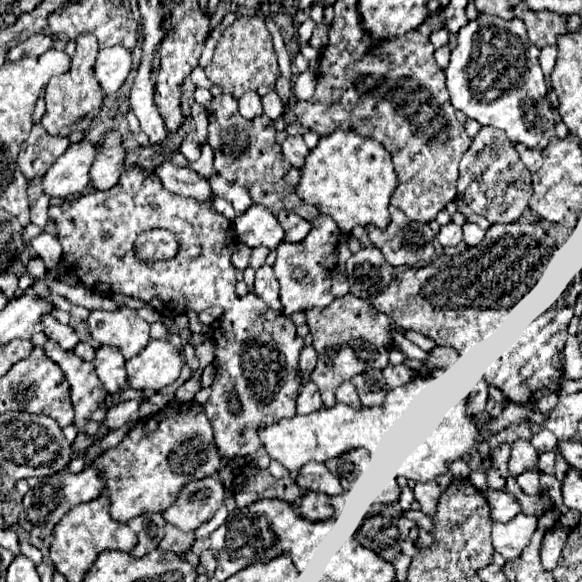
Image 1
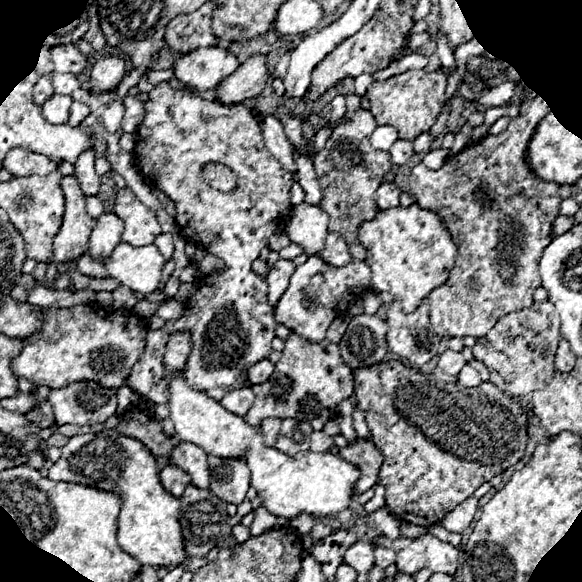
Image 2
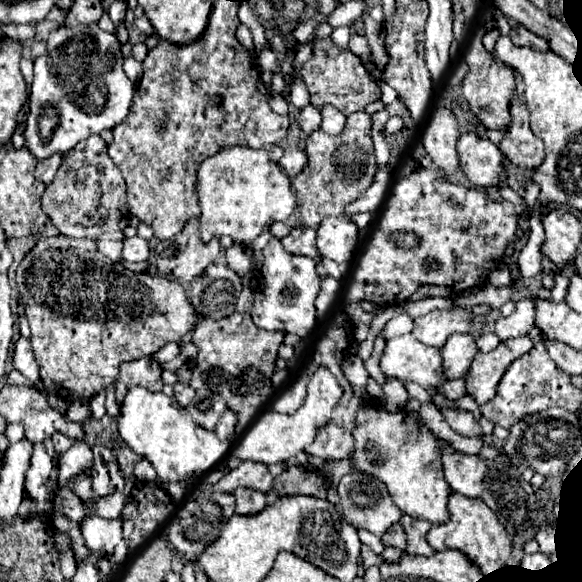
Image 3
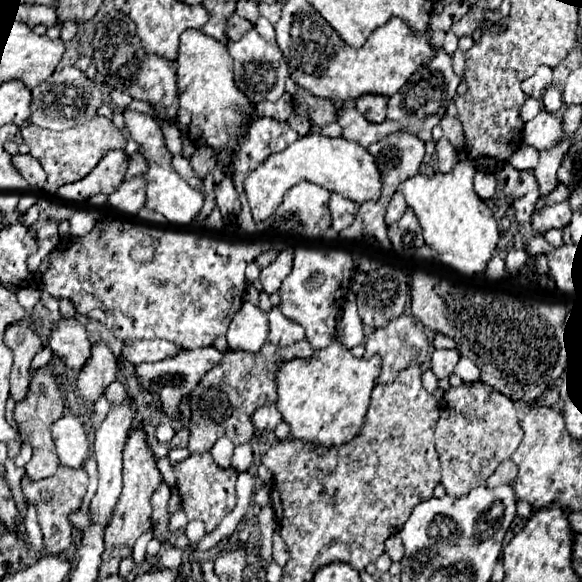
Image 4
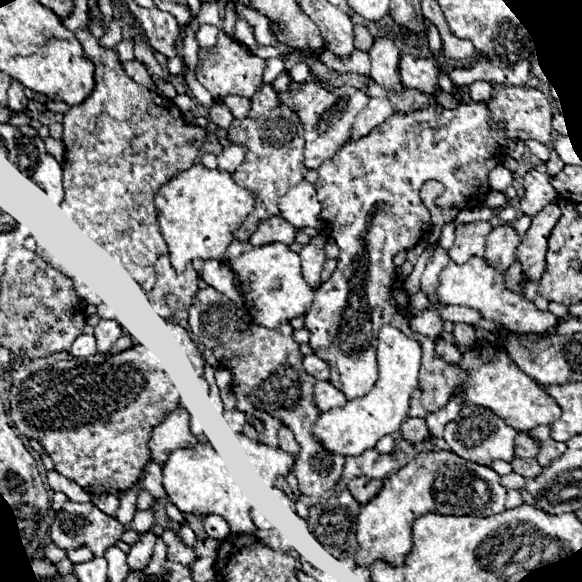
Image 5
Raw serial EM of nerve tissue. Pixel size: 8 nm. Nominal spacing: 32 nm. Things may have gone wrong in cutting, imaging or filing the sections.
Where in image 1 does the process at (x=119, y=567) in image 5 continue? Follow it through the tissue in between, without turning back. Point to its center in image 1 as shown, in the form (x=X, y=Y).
(x=574, y=496)

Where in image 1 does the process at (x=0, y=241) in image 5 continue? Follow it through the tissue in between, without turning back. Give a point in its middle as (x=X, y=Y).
(x=493, y=76)

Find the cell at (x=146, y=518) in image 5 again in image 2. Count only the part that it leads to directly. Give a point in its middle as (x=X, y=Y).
(x=437, y=556)

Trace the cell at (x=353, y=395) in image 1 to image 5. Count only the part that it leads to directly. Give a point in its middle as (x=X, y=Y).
(x=288, y=441)

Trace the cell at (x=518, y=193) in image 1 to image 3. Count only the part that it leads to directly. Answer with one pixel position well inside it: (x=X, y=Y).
(x=89, y=196)

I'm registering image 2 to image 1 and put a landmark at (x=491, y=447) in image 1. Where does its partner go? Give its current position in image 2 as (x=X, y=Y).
(x=340, y=527)

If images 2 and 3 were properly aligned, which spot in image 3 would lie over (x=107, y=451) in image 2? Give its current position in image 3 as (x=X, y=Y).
(x=319, y=525)

